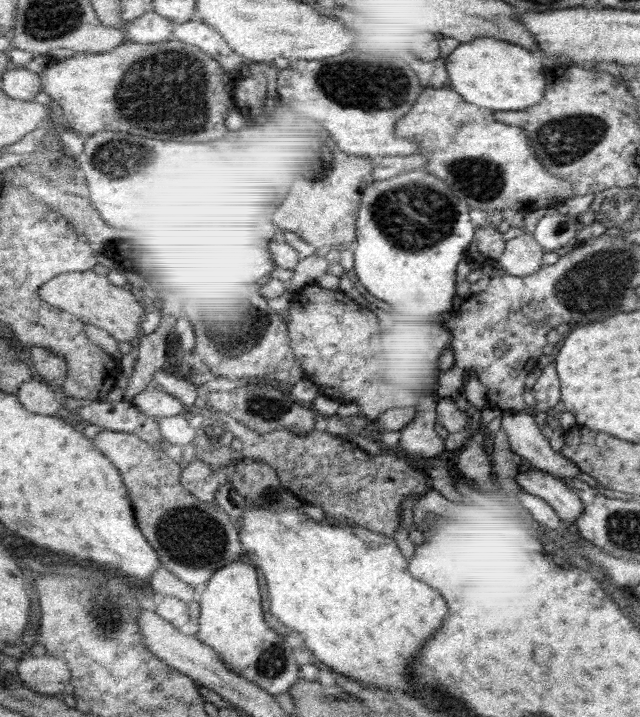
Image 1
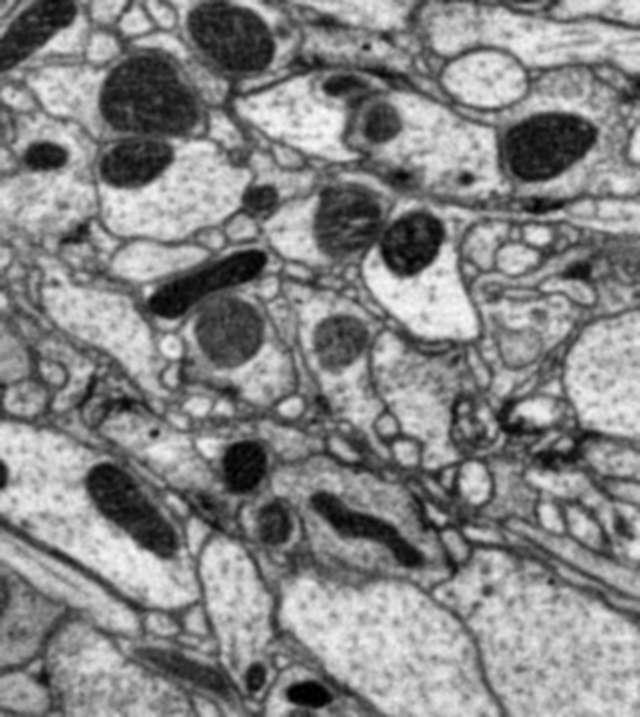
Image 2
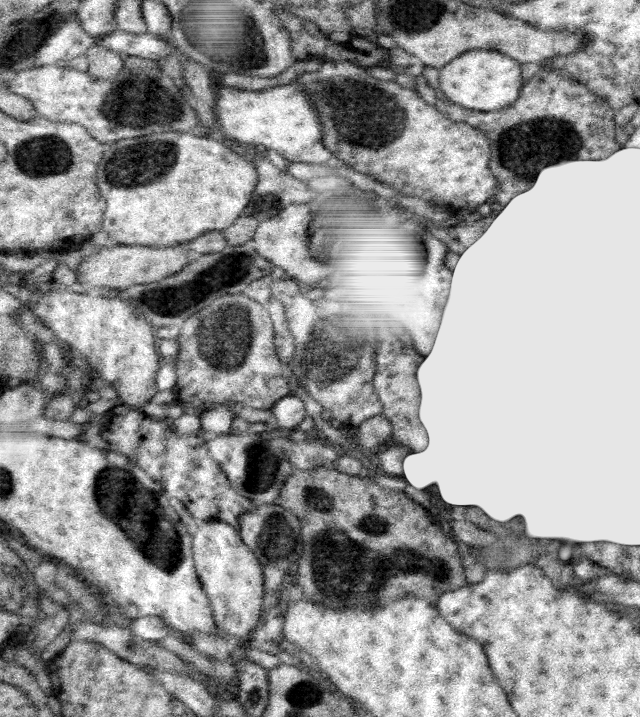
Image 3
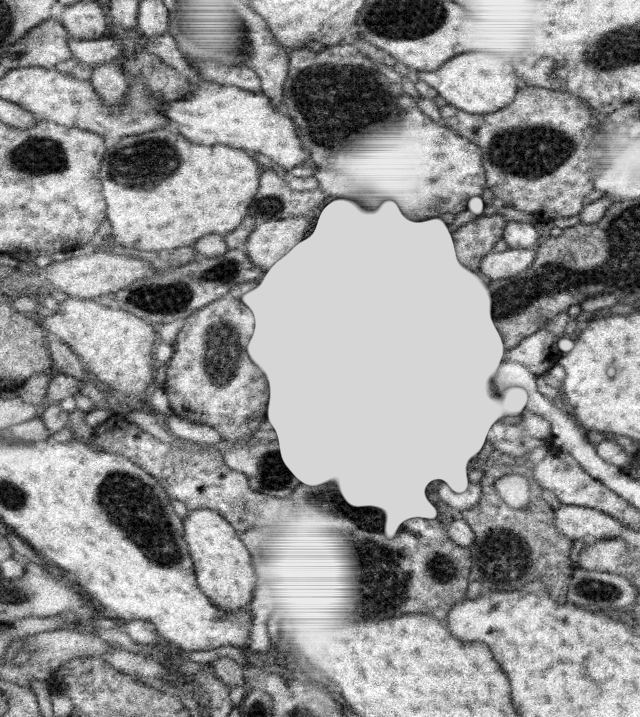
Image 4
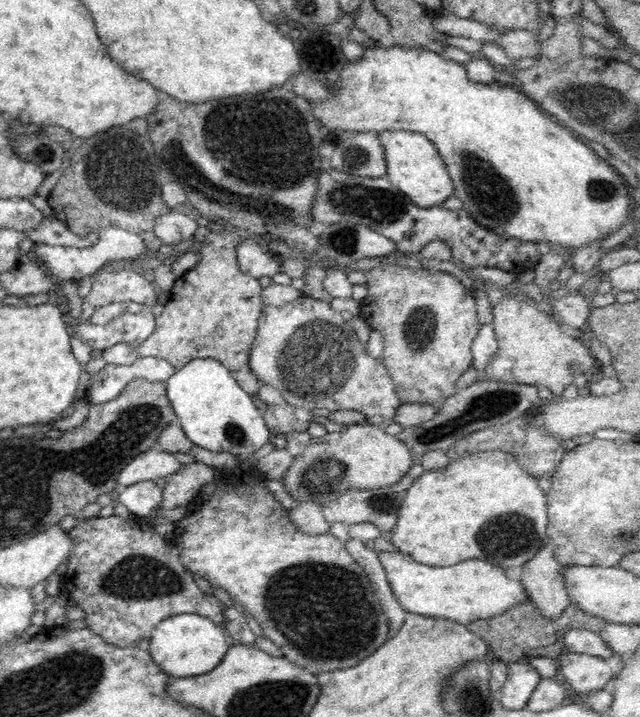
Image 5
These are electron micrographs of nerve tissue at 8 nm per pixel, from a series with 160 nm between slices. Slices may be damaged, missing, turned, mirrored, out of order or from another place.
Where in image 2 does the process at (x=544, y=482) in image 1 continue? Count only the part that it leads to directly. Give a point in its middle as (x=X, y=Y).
(x=582, y=525)

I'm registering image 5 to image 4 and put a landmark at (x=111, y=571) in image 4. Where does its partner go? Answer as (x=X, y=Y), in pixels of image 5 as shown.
(x=512, y=130)

